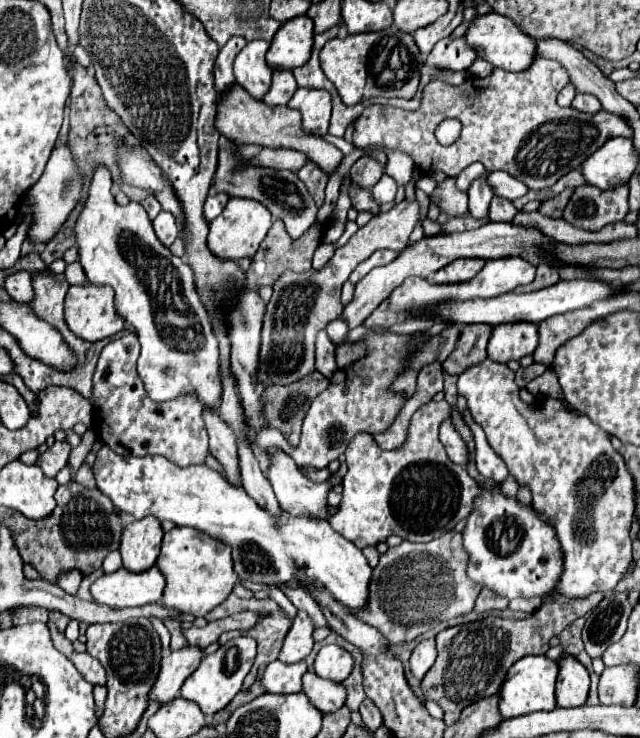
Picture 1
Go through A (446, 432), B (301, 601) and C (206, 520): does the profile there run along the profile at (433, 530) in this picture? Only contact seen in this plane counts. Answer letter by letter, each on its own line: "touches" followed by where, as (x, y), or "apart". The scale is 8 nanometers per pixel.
A: touches (443, 445)
B: apart
C: touches (344, 536)

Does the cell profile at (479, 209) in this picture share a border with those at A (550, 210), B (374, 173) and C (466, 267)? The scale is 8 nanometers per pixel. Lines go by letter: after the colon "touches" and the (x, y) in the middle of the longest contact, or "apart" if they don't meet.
A: apart
B: apart
C: apart

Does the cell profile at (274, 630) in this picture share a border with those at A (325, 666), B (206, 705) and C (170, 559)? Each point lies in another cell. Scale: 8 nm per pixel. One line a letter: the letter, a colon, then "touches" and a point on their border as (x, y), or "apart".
A: apart
B: touches (254, 657)
C: touches (217, 605)

